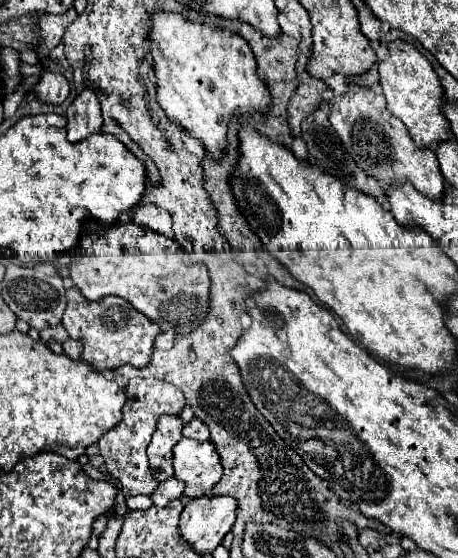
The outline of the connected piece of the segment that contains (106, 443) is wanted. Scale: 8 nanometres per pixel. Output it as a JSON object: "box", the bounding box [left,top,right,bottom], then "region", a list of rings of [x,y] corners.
{"box":[98,377,186,497],"region":[[[144,377],[130,379],[130,383],[126,387],[126,395],[128,395],[128,401],[122,409],[122,421],[100,437],[98,447],[100,447],[100,453],[104,457],[106,471],[120,481],[122,493],[126,497],[130,497],[130,495],[152,495],[158,481],[152,479],[152,473],[148,471],[146,447],[148,447],[150,437],[156,429],[156,419],[164,413],[178,415],[184,409],[186,401],[184,401],[184,395],[178,387],[168,385],[166,381],[144,379]]]}

